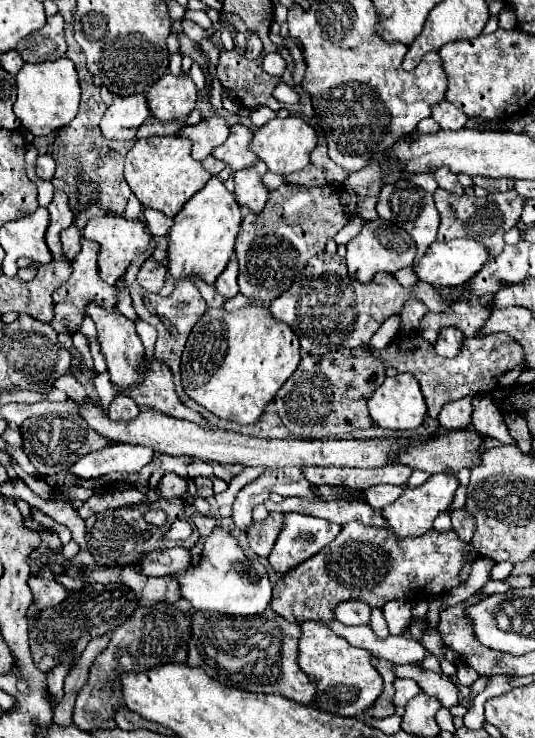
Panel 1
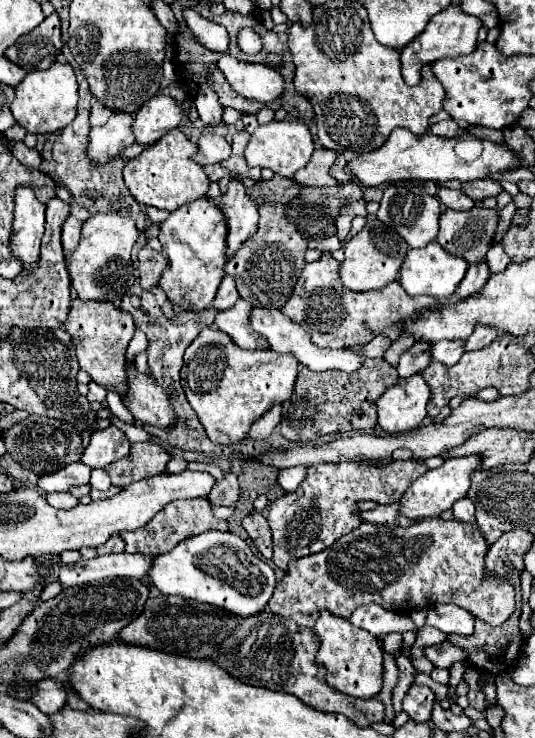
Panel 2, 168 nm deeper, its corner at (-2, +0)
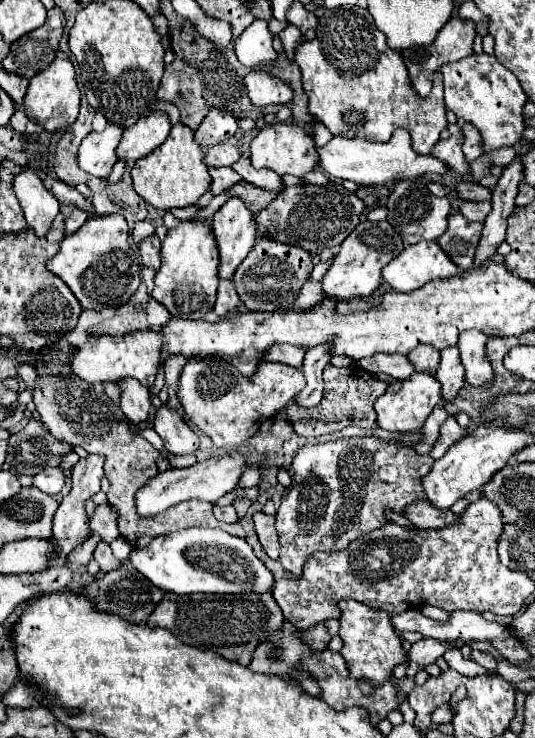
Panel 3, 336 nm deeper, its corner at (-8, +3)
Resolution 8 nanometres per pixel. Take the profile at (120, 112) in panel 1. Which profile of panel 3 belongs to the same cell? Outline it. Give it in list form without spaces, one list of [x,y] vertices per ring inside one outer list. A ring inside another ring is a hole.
[[[108,123],[104,131],[88,133],[78,149],[78,165],[94,175],[94,177],[108,177],[114,163],[118,161],[118,143],[122,139],[124,127]]]

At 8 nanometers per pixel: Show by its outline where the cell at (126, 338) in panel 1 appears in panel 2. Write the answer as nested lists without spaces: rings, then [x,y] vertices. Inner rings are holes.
[[[134,362],[126,364],[128,368],[128,400],[126,408],[134,414],[138,424],[152,424],[158,428],[172,428],[176,424],[174,406],[170,406],[168,394],[144,374],[138,374]]]

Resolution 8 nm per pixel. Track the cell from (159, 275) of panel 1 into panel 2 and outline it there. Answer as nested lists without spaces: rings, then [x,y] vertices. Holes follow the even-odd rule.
[[[144,246],[138,252],[138,260],[140,260],[140,266],[138,266],[140,286],[146,288],[146,290],[152,290],[158,284],[158,280],[162,276],[162,270],[166,268],[166,258],[160,252]]]

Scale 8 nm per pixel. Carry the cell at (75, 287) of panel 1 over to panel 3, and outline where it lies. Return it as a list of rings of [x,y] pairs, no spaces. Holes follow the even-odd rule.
[[[122,379],[122,383],[118,383],[118,387],[120,387],[120,407],[122,407],[124,415],[132,423],[146,421],[150,415],[148,387],[140,385],[140,381],[134,381],[134,379]]]

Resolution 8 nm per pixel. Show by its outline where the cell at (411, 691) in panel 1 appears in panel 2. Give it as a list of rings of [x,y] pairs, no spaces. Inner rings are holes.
[[[414,684],[404,702],[402,702],[402,710],[414,720],[414,722],[428,722],[430,720],[430,712],[432,712],[432,706],[434,706],[434,692],[428,688],[428,686],[418,686]]]

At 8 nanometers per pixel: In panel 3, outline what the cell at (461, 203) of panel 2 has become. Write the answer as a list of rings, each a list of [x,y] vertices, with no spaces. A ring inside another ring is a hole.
[[[458,199],[458,211],[468,219],[468,221],[484,221],[486,215],[490,213],[490,201],[462,201]]]

